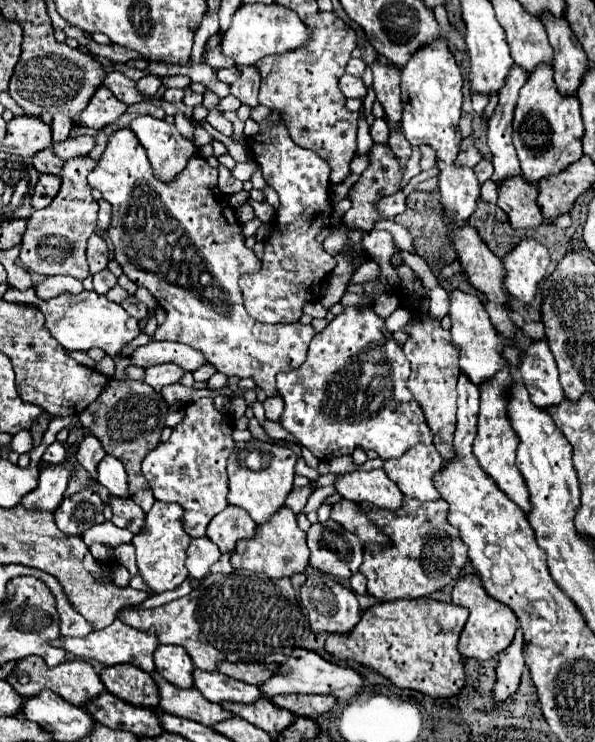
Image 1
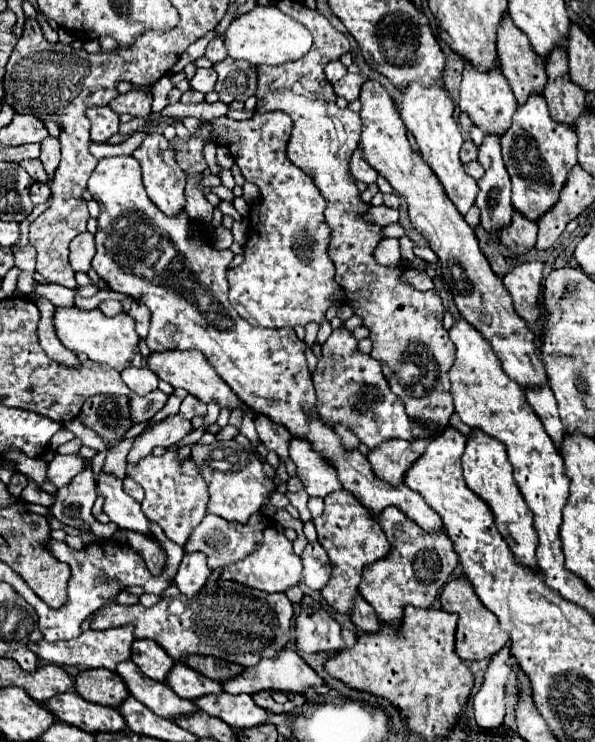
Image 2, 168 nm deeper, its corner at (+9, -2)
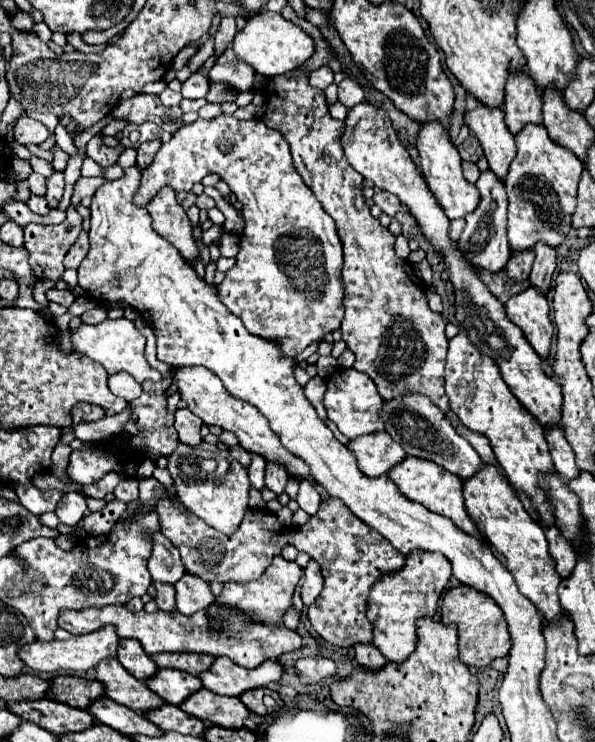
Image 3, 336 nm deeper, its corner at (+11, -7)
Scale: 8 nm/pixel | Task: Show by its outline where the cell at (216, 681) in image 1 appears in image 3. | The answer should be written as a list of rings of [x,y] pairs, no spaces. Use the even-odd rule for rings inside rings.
[[[160,669],[152,679],[146,681],[146,685],[172,705],[180,705],[188,699],[188,695],[202,689],[202,681],[198,677],[170,669]]]

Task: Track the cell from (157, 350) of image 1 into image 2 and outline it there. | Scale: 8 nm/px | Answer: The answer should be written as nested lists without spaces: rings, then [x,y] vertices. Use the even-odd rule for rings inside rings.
[[[184,350],[184,352],[152,352],[146,364],[160,380],[170,382],[174,388],[184,388],[188,394],[192,394],[194,398],[198,398],[200,402],[208,404],[208,402],[218,402],[220,408],[240,408],[246,410],[246,404],[232,392],[232,388],[212,370],[210,362],[206,362],[206,356],[198,350]]]

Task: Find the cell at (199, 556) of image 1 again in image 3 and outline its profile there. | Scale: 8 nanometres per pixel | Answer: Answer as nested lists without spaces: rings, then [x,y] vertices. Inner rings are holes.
[[[184,573],[184,577],[174,587],[176,587],[176,607],[182,615],[192,615],[200,609],[206,609],[214,601],[210,585],[198,575]]]

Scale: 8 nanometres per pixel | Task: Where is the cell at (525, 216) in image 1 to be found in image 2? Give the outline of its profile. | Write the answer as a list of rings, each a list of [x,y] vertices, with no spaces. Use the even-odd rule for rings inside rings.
[[[514,212],[512,224],[500,232],[500,242],[514,254],[526,254],[536,244],[536,224]]]

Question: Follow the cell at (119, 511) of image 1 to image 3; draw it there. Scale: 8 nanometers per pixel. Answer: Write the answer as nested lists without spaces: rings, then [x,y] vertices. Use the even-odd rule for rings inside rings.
[[[154,581],[154,587],[156,587],[156,603],[160,609],[174,609],[176,601],[174,601],[174,585],[166,585],[166,583],[156,583]]]

